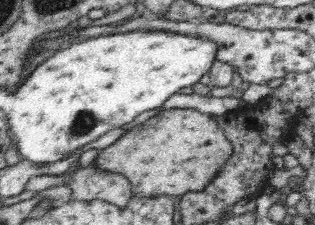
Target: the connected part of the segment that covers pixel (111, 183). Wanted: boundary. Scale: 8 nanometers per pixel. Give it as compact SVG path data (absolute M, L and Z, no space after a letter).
M94 161L86 168L80 168L73 172L68 185L71 188L71 196L75 200L107 200L107 202L123 208L131 198L131 184L125 180L125 176L103 171L95 165Z

